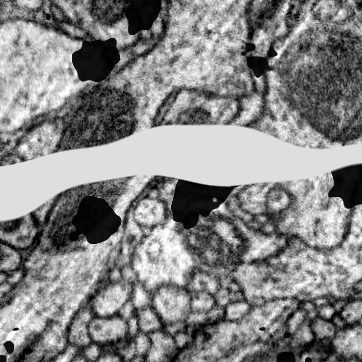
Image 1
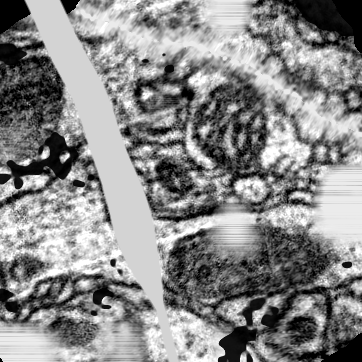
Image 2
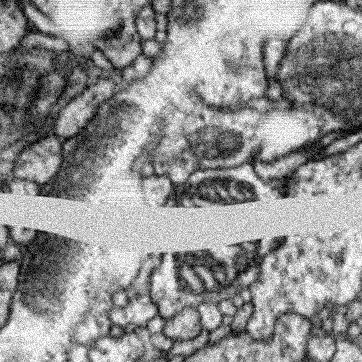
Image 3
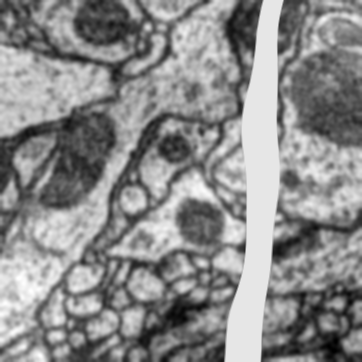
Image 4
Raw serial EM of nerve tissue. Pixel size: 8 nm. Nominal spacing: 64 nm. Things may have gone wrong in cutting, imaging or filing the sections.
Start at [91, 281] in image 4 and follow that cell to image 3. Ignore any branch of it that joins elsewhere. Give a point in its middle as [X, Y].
[140, 311]

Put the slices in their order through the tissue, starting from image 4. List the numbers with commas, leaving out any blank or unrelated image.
4, 1, 2, 3

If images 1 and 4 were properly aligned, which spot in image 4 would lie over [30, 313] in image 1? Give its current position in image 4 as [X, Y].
[11, 288]

